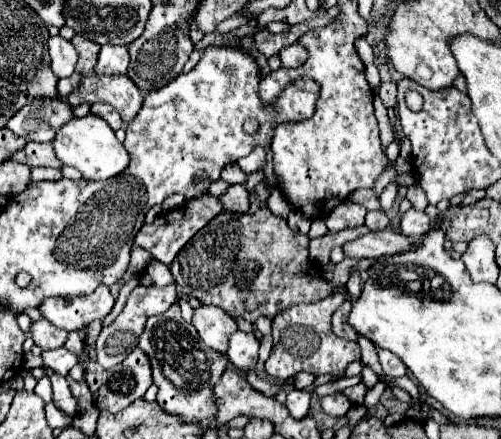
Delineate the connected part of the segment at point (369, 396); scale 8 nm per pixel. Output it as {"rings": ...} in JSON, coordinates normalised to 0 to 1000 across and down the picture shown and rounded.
{"rings":[[[754,870],[749,875],[749,879],[745,879],[745,884],[741,884],[741,888],[737,888],[737,893],[731,897],[729,920],[733,920],[733,925],[750,923],[750,918],[756,916],[756,909],[764,897],[768,884],[770,877],[766,872]]]}

